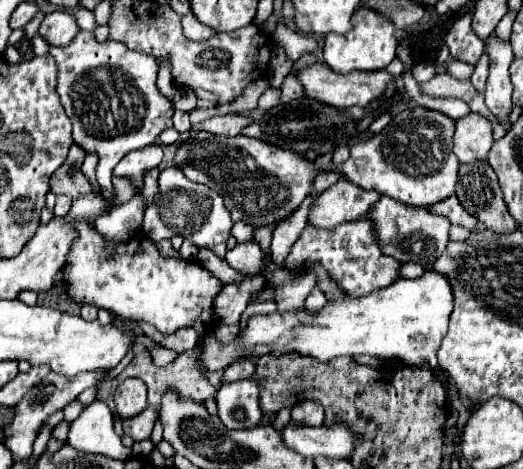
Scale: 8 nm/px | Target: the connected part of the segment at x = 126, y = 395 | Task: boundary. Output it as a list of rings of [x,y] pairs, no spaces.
[[[127,378],[115,392],[117,414],[121,418],[133,418],[147,408],[147,386],[139,378]]]

